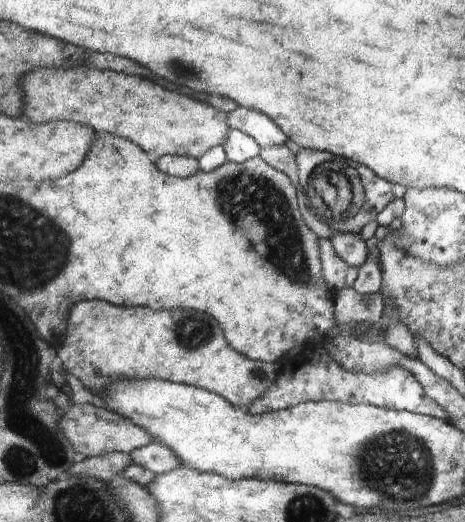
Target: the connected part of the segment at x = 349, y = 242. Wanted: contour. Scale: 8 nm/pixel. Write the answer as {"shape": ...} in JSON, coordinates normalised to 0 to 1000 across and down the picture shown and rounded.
{"shape":[[[716,437],[712,441],[708,460],[718,469],[720,483],[751,511],[774,511],[794,494],[787,460],[772,446],[727,443]]]}

